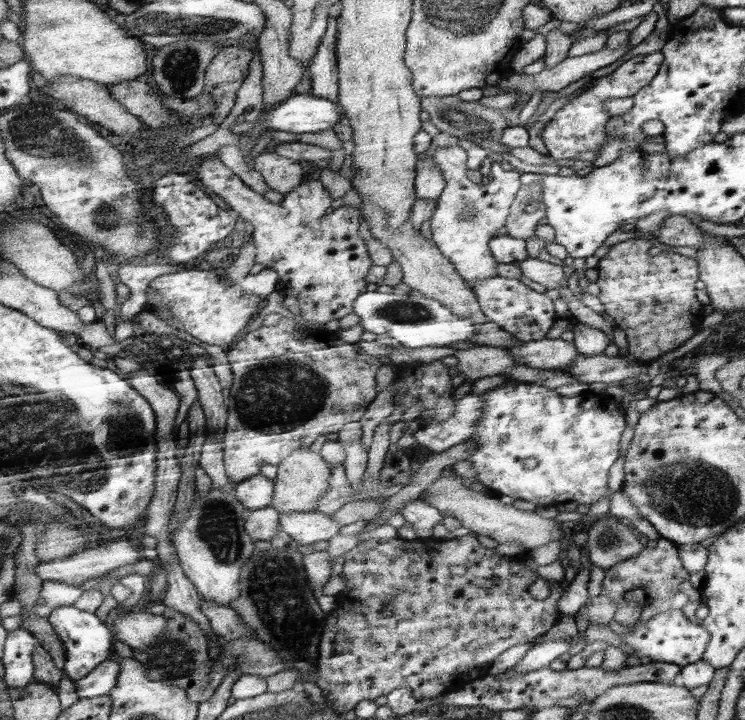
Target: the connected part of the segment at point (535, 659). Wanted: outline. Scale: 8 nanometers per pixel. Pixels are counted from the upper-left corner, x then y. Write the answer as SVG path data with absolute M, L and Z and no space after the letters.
M559 639L534 645L528 650L525 657L509 671L530 672L540 667L548 667L554 659L560 659L562 654L571 650L569 641L570 639Z

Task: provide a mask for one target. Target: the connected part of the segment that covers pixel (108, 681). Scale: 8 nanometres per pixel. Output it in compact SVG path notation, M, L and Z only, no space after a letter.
M109 659L89 672L84 678L74 682L79 698L110 694L110 691L115 687L119 668L118 662Z

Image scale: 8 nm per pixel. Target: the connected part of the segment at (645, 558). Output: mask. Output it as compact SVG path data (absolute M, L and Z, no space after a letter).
M660 537L655 548L647 548L620 564L605 569L603 591L614 601L617 609L635 604L642 608L660 608L672 603L676 593L681 592L680 585L688 580L691 574L686 572L680 560L677 545Z

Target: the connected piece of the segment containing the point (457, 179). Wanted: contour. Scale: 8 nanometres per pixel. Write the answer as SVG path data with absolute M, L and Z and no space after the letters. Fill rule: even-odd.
M446 146L446 148L428 147L428 151L420 154L420 160L432 160L434 166L440 170L445 182L444 190L437 199L432 216L430 217L430 228L432 230L432 243L449 257L463 277L466 284L472 288L476 283L497 275L499 261L491 253L490 243L496 239L496 232L507 224L506 218L511 204L519 192L522 175L515 169L506 165L498 169L499 179L489 183L487 186L476 184L466 177L467 153L464 148L457 146ZM466 209L474 209L475 212L461 218Z

